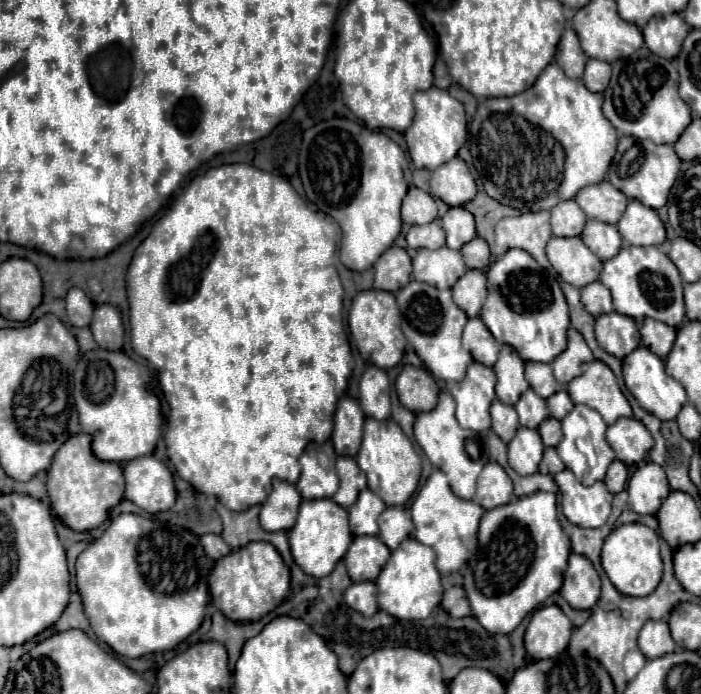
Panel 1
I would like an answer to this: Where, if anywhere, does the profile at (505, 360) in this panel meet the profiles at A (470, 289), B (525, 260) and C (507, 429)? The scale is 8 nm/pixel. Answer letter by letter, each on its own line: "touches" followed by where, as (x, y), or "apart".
A: apart
B: touches (516, 351)
C: touches (504, 403)

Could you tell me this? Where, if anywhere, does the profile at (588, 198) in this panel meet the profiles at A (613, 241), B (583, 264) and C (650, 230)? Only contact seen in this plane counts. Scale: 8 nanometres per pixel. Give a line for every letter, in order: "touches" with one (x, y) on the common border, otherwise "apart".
A: touches (602, 221)
B: apart
C: touches (623, 213)

